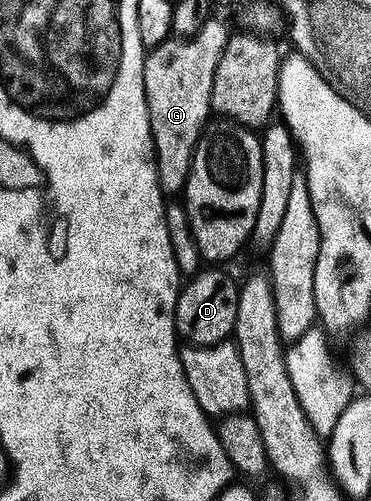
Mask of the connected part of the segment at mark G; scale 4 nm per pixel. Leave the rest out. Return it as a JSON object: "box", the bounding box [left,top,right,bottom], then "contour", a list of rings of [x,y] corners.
{"box":[145,16,233,195],"contour":[[[212,16],[195,38],[168,40],[154,47],[147,55],[145,88],[151,135],[155,141],[155,161],[159,168],[159,185],[164,195],[182,195],[187,189],[199,137],[213,114],[211,97],[217,68],[232,36],[233,30],[218,16]]]}

